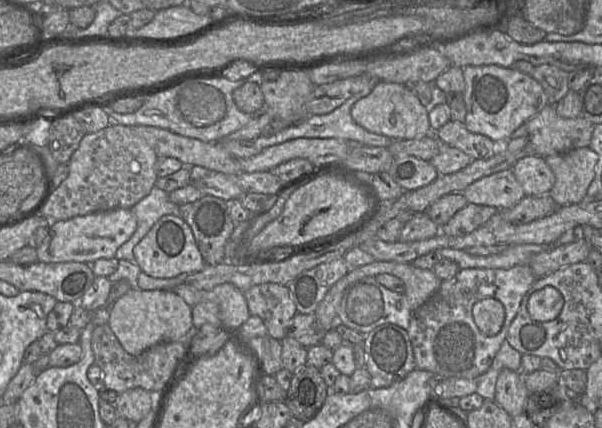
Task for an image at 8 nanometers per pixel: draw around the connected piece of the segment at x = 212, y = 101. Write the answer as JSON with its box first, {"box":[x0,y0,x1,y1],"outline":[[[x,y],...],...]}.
{"box":[105,76,253,142],"outline":[[[252,76],[236,81],[229,80],[227,77],[190,80],[171,89],[144,97],[142,106],[133,113],[121,114],[111,108],[105,111],[118,124],[130,127],[155,126],[204,142],[217,142],[245,126],[251,118],[252,113],[242,112],[232,97],[234,90],[247,81],[253,81]]]}

